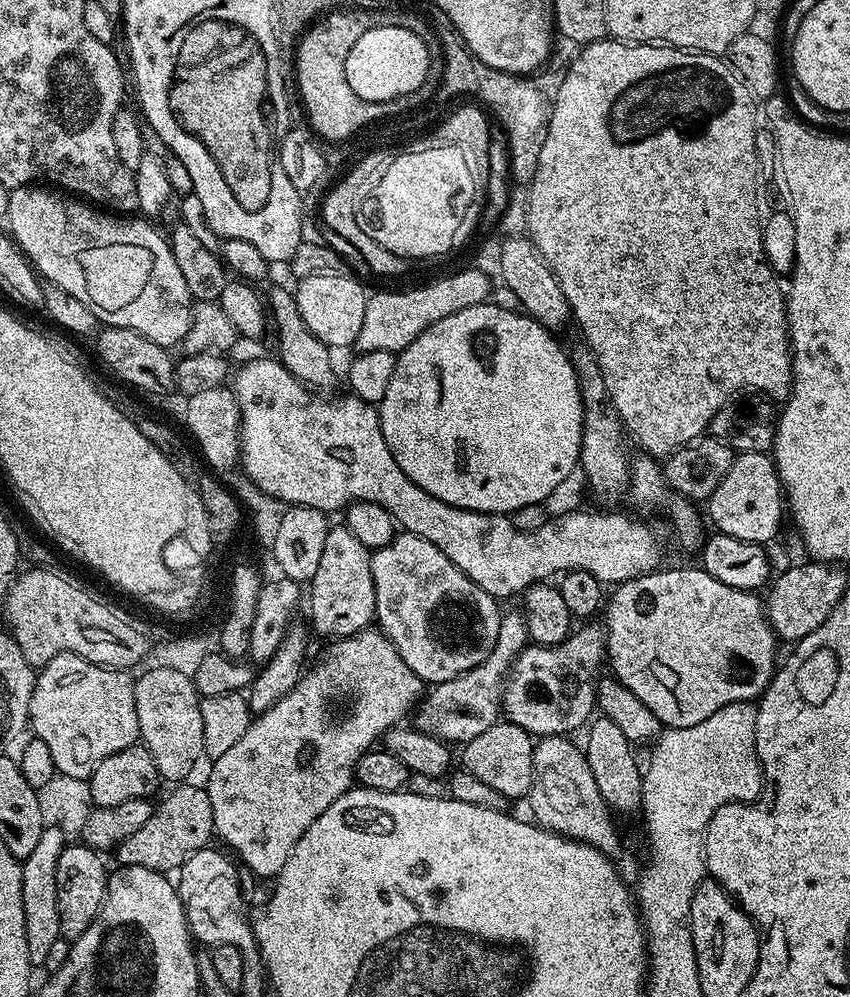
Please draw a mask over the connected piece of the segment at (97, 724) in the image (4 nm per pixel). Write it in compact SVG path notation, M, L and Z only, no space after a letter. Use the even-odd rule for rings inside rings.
M69 652L50 658L50 662L37 671L34 694L30 698L28 724L36 731L33 732L35 739L46 742L57 773L87 780L102 758L110 758L110 754L118 754L118 750L126 750L137 743L140 727L136 709L136 685L133 677L128 676L131 675L127 671L103 668L100 664Z

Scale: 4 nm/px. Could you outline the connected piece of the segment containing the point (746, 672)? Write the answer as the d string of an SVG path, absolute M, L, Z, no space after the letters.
M665 567L615 585L616 593L607 597L602 612L611 675L634 690L654 710L661 725L670 728L698 726L698 722L706 722L722 706L730 706L730 702L759 701L778 667L778 637L768 625L765 601L761 597L759 600L755 591L726 586L726 582L718 582L703 567L695 567Z

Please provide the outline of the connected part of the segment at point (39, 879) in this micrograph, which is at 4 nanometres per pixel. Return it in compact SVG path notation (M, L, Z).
M46 826L42 838L34 846L34 851L22 861L22 914L26 914L26 950L30 950L30 962L34 966L43 966L54 942L62 939L58 926L58 854L62 854L66 835L59 826Z

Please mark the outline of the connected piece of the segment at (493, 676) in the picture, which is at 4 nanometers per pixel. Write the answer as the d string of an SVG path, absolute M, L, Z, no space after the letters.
M505 611L500 617L498 642L494 644L491 654L482 662L478 662L478 666L466 670L466 674L458 674L458 678L450 678L435 685L415 709L415 727L445 742L457 740L457 745L460 746L478 738L478 734L490 730L490 726L498 723L502 716L504 681L508 679L508 671L528 643L528 623L523 615L519 611Z

